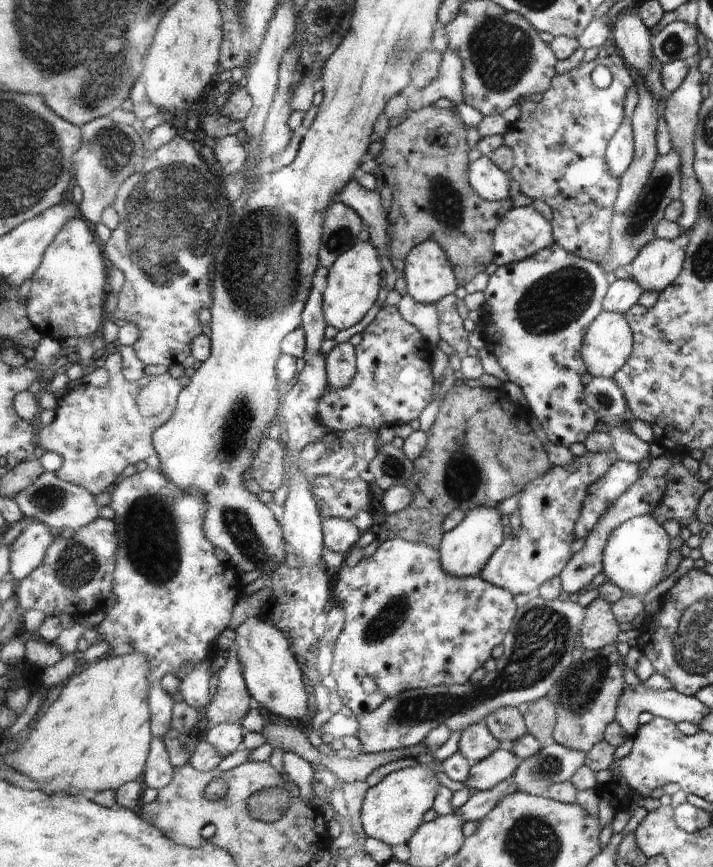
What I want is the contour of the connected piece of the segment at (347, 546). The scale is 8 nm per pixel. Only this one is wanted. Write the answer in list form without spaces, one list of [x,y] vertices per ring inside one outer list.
[[[325,518],[323,532],[325,548],[333,552],[343,552],[343,556],[347,556],[363,536],[363,532],[359,532],[359,528],[345,518]]]

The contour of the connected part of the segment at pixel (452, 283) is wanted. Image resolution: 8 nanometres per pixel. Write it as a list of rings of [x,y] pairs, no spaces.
[[[423,242],[413,248],[407,256],[407,268],[403,274],[407,278],[407,292],[421,304],[437,304],[447,296],[455,296],[459,288],[459,278],[455,274],[455,266],[449,258],[449,252],[439,242]]]

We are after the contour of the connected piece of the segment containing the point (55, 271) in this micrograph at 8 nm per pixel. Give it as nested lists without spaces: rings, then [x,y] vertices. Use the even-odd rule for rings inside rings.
[[[83,216],[69,220],[63,232],[59,232],[47,250],[43,274],[35,274],[31,282],[27,310],[43,338],[59,340],[65,346],[73,338],[93,338],[97,330],[101,330],[101,322],[105,322],[105,260],[93,232],[89,230],[89,222],[85,222]]]

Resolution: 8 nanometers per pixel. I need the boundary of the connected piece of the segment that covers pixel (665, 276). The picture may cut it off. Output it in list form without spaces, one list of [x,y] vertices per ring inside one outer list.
[[[679,234],[675,240],[653,238],[629,264],[631,280],[635,280],[643,292],[663,292],[683,270],[687,240],[689,234]]]

